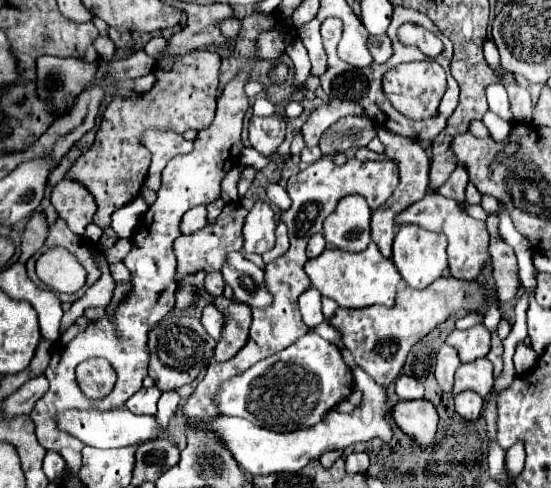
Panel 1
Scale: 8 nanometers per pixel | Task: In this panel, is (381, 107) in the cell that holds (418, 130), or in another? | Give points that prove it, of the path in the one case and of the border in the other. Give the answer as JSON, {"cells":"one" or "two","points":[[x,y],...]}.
{"cells":"one","points":[[406,126]]}

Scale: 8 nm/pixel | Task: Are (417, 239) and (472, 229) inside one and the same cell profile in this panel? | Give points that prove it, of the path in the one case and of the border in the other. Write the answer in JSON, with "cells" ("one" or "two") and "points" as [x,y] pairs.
{"cells":"two","points":[[397,228],[404,225],[417,225],[431,232],[444,234],[448,242],[447,274]]}

